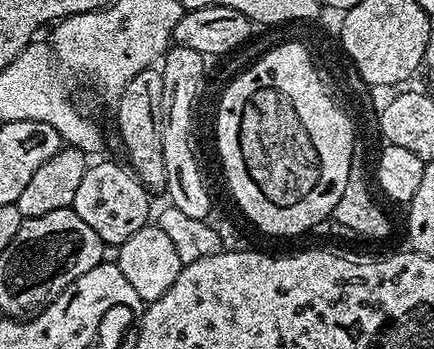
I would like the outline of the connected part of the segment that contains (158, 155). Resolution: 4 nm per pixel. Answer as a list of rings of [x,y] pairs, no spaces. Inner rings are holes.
[[[153,66],[134,74],[115,101],[116,128],[120,131],[120,140],[124,143],[124,152],[128,155],[127,167],[136,175],[136,179],[148,189],[149,193],[163,193],[166,189],[166,162],[162,158],[162,74],[159,67]]]

